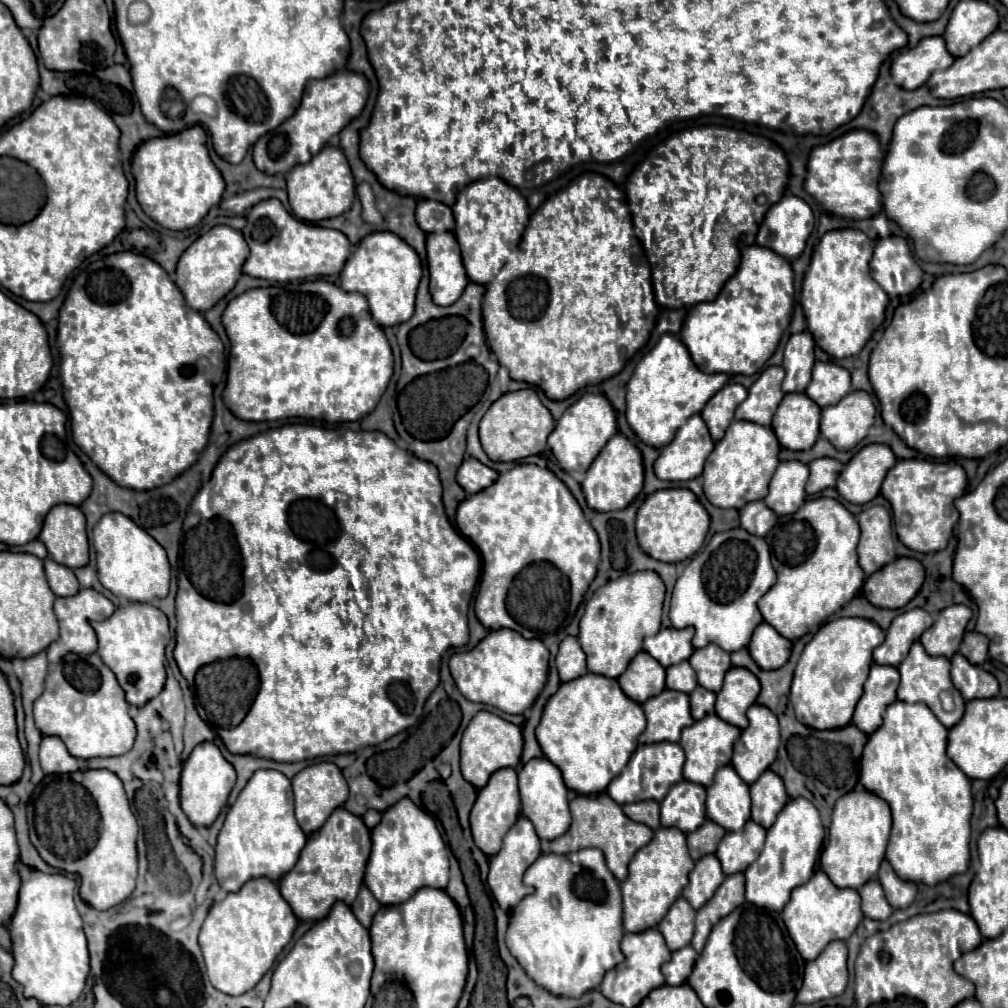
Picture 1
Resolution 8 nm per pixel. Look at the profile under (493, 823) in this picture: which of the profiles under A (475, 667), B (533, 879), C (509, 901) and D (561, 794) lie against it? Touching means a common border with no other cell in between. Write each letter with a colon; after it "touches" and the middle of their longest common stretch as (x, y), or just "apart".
A: apart
B: apart
C: touches (506, 834)
D: touches (518, 791)

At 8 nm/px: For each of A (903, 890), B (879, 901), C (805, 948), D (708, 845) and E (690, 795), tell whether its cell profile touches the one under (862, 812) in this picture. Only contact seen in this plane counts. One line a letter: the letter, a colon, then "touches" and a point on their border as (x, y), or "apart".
A: touches (878, 867)
B: touches (867, 881)
C: touches (836, 885)
D: apart
E: apart

